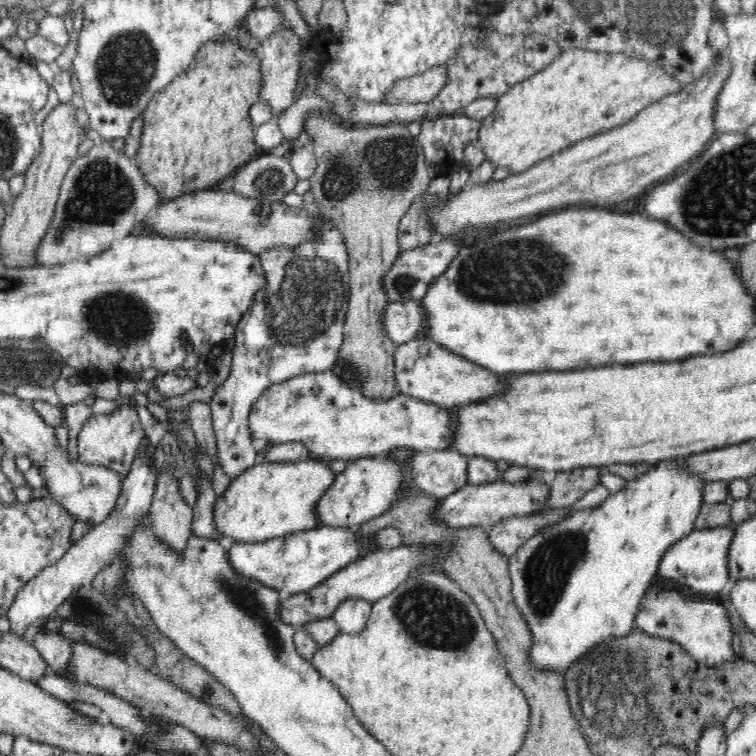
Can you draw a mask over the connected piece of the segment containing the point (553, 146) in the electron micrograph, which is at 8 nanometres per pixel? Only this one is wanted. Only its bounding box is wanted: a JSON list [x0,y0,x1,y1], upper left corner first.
[478,48,683,174]

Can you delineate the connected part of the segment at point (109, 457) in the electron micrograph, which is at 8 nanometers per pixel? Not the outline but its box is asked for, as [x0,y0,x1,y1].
[77,398,144,478]

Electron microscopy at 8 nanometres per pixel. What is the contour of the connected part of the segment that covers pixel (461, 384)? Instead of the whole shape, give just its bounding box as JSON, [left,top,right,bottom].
[394,337,501,409]

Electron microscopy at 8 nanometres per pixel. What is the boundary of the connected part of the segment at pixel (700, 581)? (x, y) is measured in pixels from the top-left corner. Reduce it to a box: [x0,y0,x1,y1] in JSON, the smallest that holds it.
[657,522,736,594]

